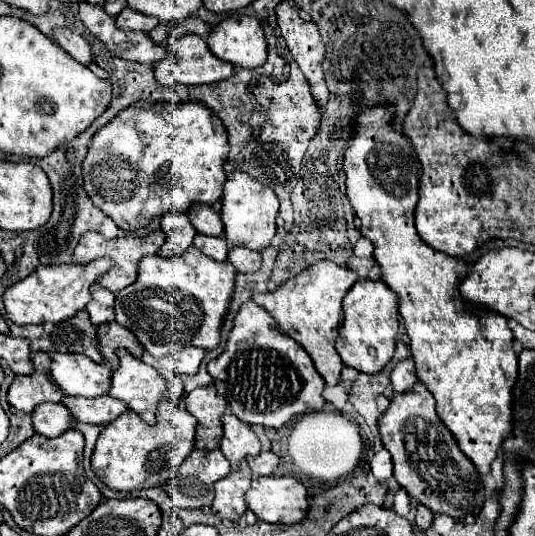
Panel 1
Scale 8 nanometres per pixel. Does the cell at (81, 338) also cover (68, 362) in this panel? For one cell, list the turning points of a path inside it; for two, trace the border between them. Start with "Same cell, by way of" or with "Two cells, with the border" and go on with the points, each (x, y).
Two cells, with the border (53, 350), (55, 352), (62, 353), (79, 353), (88, 356), (90, 359), (92, 359), (92, 361), (95, 361), (96, 363), (106, 363)

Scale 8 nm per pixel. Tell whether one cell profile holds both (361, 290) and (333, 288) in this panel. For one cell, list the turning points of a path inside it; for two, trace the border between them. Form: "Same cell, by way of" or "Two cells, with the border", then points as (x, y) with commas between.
Two cells, with the border (345, 366), (335, 344), (344, 318), (342, 299), (358, 280)

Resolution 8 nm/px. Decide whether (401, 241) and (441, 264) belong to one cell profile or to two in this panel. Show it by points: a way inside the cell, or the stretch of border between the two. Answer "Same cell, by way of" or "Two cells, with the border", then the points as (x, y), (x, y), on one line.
Same cell, by way of (423, 265)

